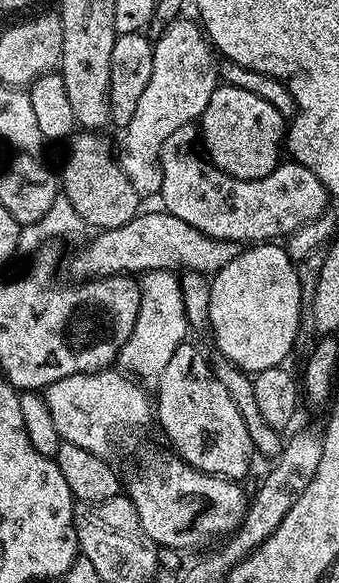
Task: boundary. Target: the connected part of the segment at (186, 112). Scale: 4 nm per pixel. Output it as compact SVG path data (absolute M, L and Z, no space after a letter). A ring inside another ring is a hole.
M179 17L172 21L164 31L163 37L153 42L152 77L148 77L148 85L144 88L144 94L140 96L132 121L128 121L128 125L121 128L122 140L116 143L116 158L120 169L140 197L157 196L161 192L164 173L160 165L160 149L164 149L164 141L168 141L168 136L176 133L180 125L201 120L212 93L220 86L220 63L216 58L216 52L210 40L206 38L206 32L193 18L191 19Z

